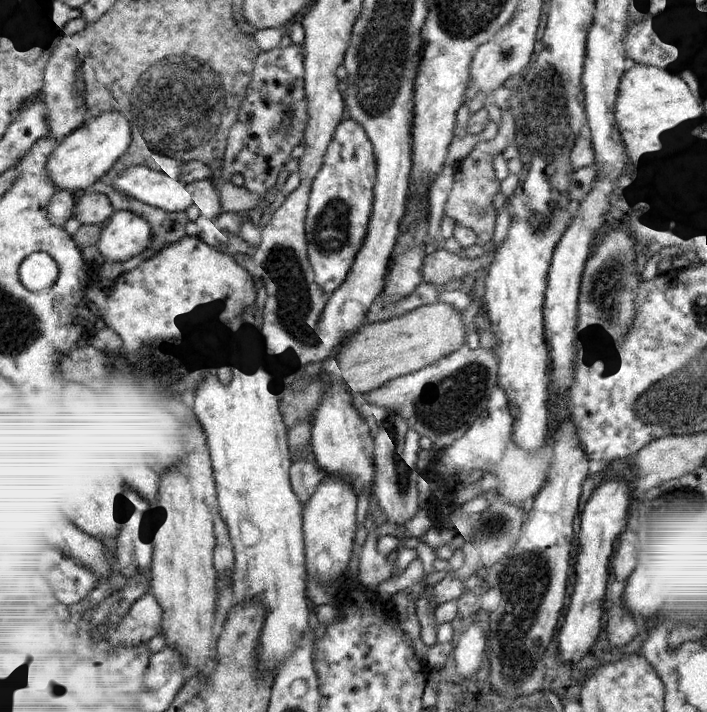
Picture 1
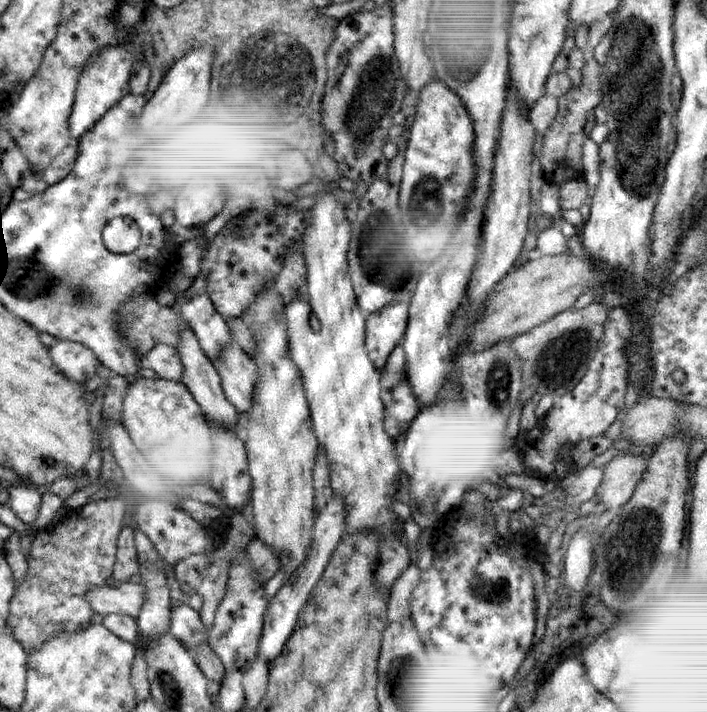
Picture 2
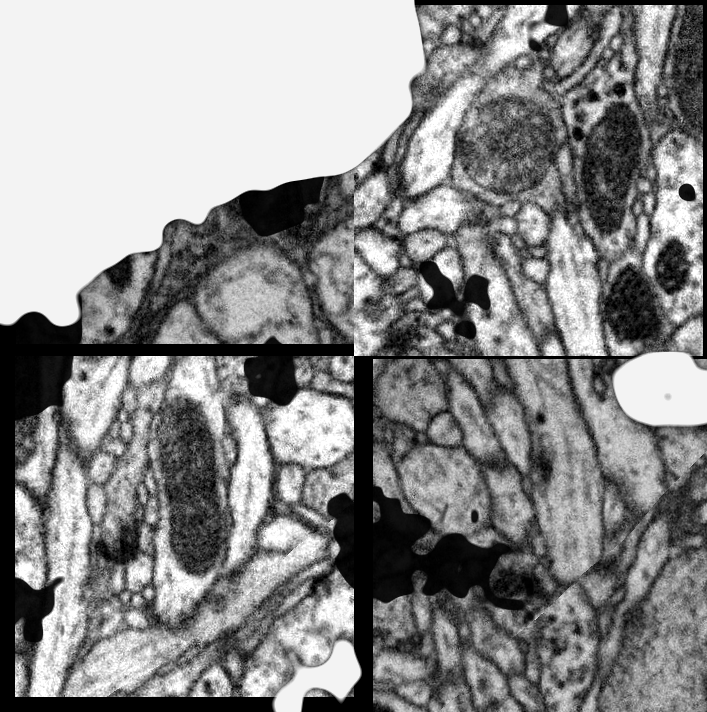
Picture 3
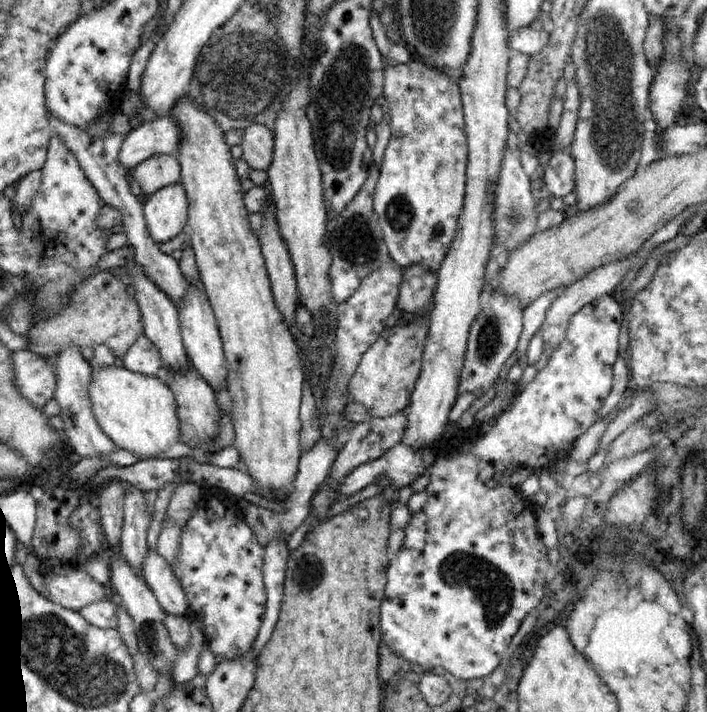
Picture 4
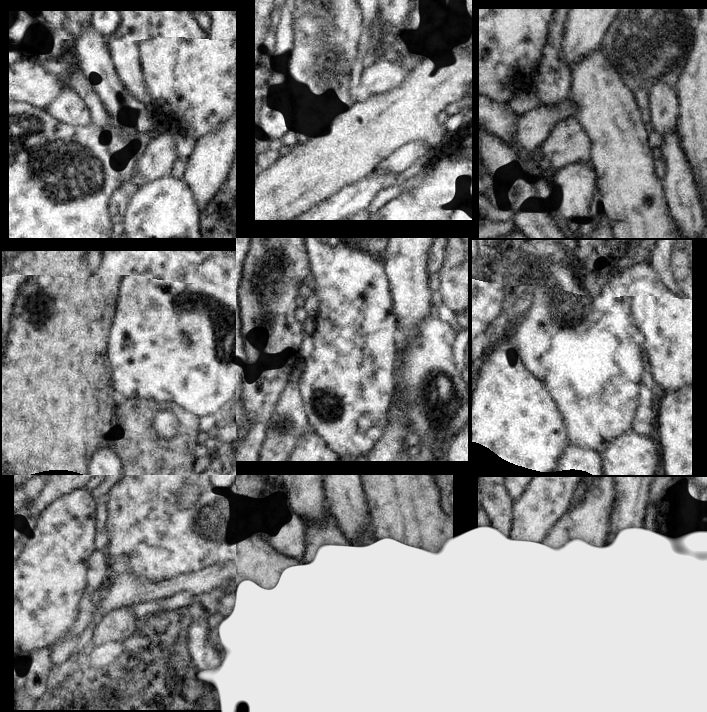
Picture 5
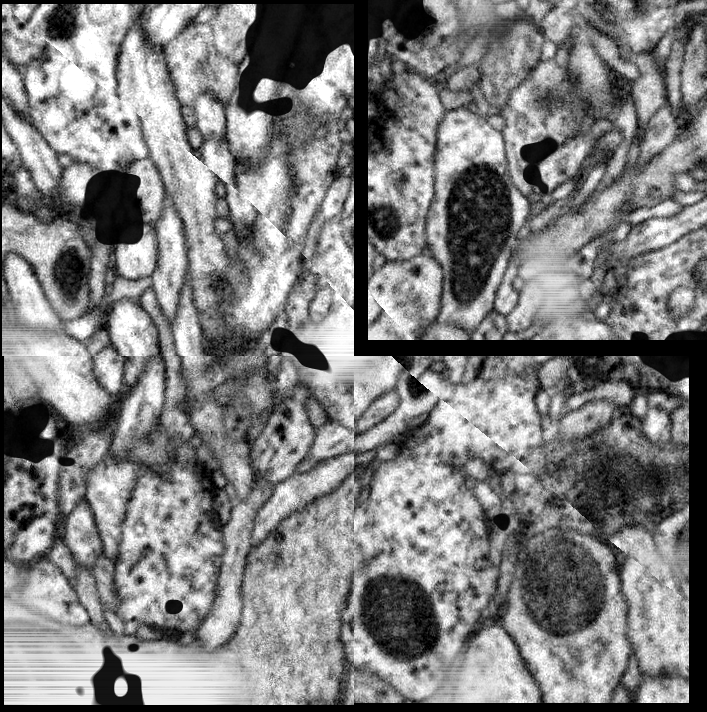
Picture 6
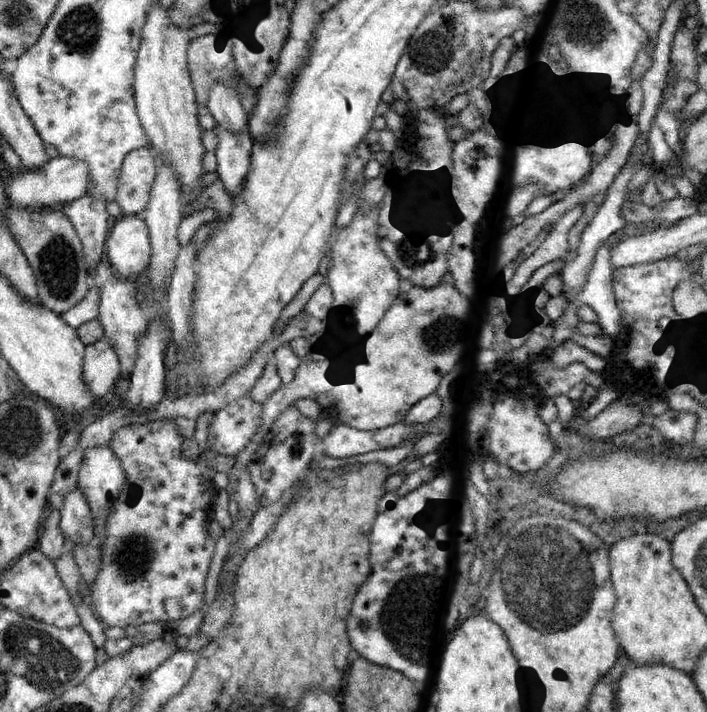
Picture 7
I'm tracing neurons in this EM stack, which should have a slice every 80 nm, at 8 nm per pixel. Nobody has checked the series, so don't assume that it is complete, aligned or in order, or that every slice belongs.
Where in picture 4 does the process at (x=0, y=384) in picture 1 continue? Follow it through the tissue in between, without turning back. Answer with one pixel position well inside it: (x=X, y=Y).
(x=34, y=376)

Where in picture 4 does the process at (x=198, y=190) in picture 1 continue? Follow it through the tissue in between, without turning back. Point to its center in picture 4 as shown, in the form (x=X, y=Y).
(x=257, y=140)

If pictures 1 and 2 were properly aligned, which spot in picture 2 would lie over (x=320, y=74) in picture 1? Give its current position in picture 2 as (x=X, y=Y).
(x=407, y=42)

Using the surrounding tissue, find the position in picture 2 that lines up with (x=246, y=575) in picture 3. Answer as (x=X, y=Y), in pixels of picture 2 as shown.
(x=686, y=200)

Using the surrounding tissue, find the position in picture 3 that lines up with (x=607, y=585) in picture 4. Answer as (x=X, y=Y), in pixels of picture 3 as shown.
(x=229, y=250)

